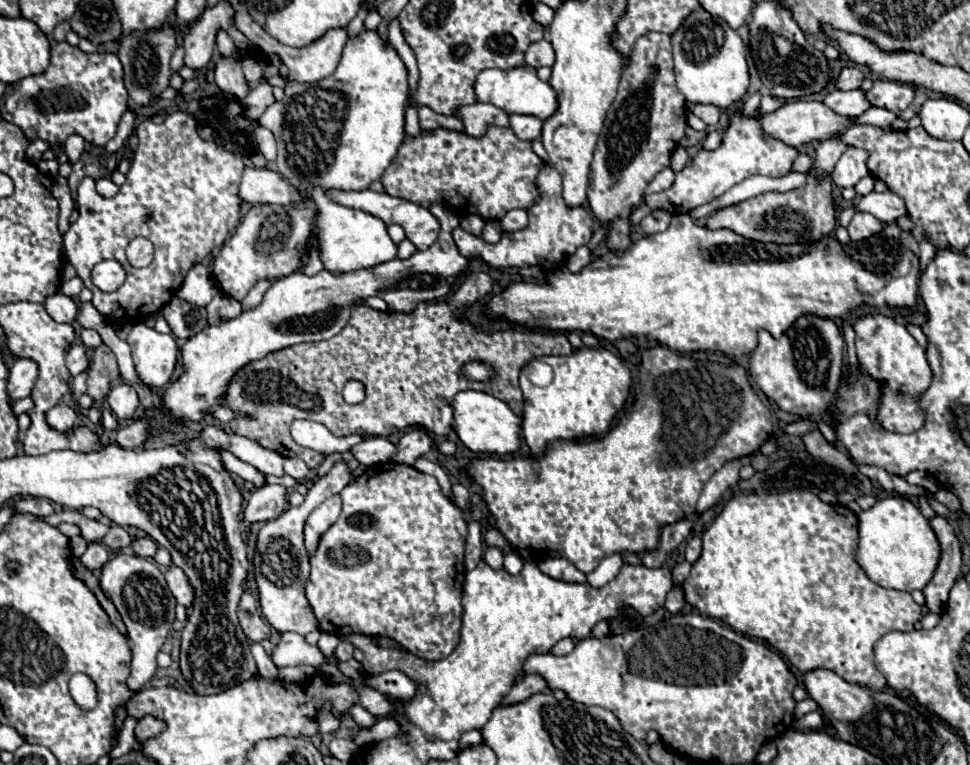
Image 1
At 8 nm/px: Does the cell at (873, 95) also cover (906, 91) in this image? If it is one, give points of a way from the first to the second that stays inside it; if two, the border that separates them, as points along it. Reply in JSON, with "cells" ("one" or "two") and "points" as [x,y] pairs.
{"cells":"one","points":[[889,90]]}

